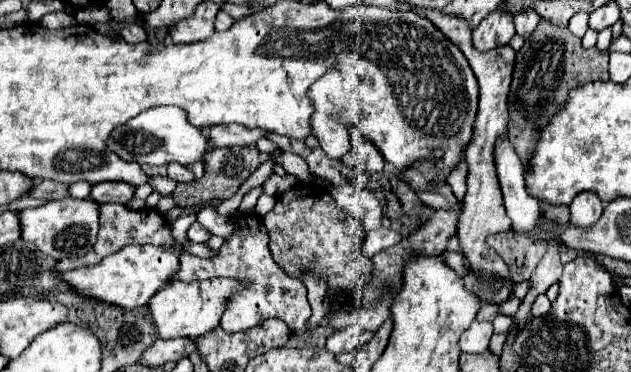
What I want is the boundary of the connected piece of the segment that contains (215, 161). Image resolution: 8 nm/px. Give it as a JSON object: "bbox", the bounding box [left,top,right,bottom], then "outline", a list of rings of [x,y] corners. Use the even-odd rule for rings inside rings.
{"bbox":[174,146,270,206],"outline":[[[234,146],[234,148],[214,148],[208,150],[208,156],[204,156],[204,176],[190,182],[190,184],[178,184],[174,190],[174,200],[178,206],[200,206],[208,200],[214,198],[222,198],[228,200],[230,196],[234,196],[240,188],[240,184],[262,164],[266,162],[270,156],[260,152],[254,146]]]}

